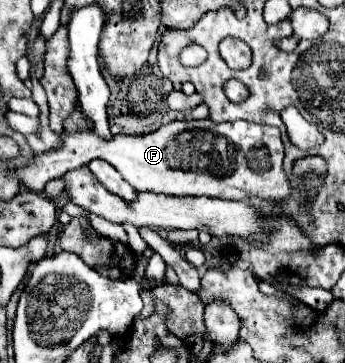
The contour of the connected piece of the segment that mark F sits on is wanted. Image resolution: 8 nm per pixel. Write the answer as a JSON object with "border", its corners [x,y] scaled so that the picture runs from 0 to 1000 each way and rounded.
{"border":[[[609,328],[499,333],[475,344],[470,355],[429,366],[429,372],[336,372],[325,388],[296,388],[272,377],[272,366],[261,361],[226,361],[214,372],[180,366],[180,383],[186,383],[186,399],[174,410],[99,433],[81,455],[58,460],[52,482],[64,493],[64,515],[122,532],[128,510],[145,493],[180,488],[186,477],[209,466],[255,455],[267,438],[301,438],[319,455],[330,455],[394,526],[441,526],[441,532],[475,532],[475,537],[510,537],[510,543],[597,537],[597,543],[632,543],[632,548],[667,548],[667,554],[759,548],[783,559],[823,554],[846,532],[841,499],[817,466],[812,361],[777,344],[748,344],[748,339],[719,339],[719,333],[661,333],[649,350],[643,339],[620,339]]]}

